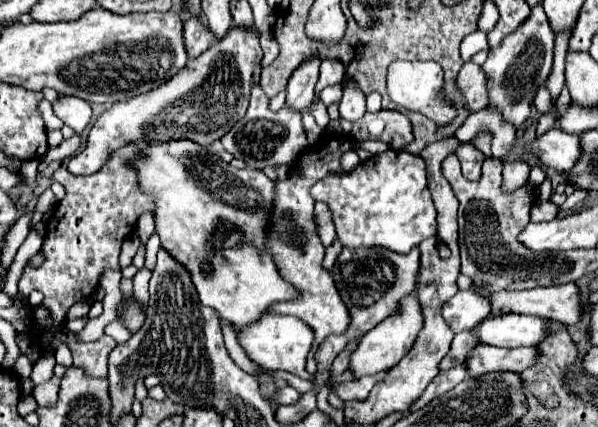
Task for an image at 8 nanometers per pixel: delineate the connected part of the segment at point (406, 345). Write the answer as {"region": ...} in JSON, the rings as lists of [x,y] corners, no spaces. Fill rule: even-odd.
{"region":[[[415,293],[403,297],[397,305],[399,309],[389,315],[385,321],[381,321],[375,329],[371,329],[359,343],[357,351],[351,355],[351,365],[349,369],[355,373],[355,377],[363,377],[363,375],[375,375],[379,371],[391,369],[395,367],[405,355],[407,349],[411,349],[411,345],[415,343],[419,331],[423,329],[423,313],[419,307],[419,299]]]}

